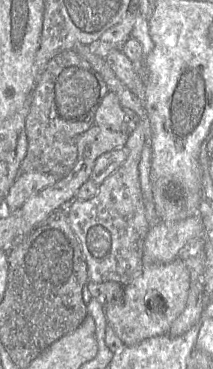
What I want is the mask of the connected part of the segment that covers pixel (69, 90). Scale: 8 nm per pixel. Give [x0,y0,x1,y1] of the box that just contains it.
[20,50,108,176]

